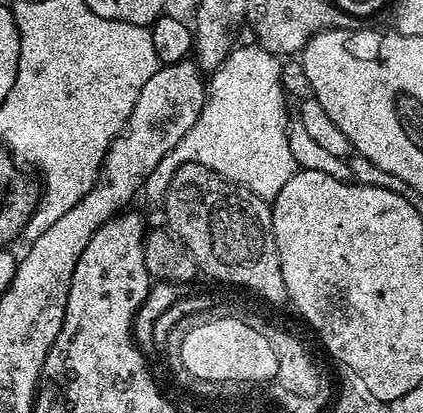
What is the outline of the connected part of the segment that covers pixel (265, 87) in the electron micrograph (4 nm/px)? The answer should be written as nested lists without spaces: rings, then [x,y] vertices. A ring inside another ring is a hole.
[[[235,45],[218,69],[209,75],[206,103],[196,124],[188,128],[184,140],[144,179],[145,193],[158,200],[165,199],[174,173],[184,164],[195,162],[235,186],[273,200],[296,173],[288,144],[288,97],[281,86],[281,68],[279,55],[269,54],[263,46]]]

